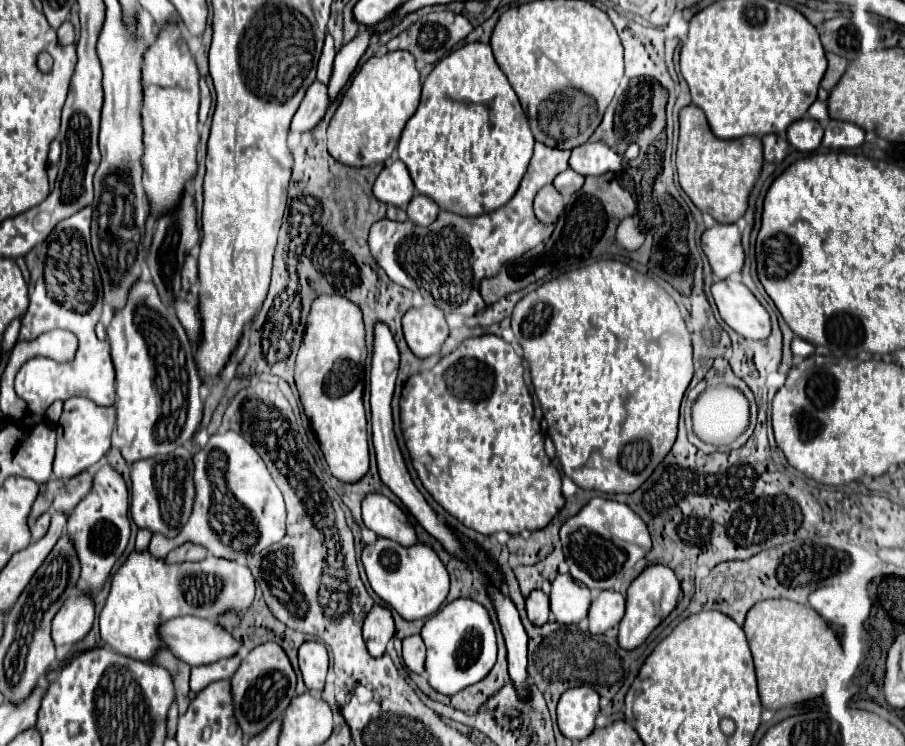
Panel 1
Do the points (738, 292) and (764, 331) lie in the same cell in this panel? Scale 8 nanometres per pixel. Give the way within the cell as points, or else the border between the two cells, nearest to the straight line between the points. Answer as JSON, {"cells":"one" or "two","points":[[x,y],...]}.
{"cells":"one","points":[[762,331]]}

